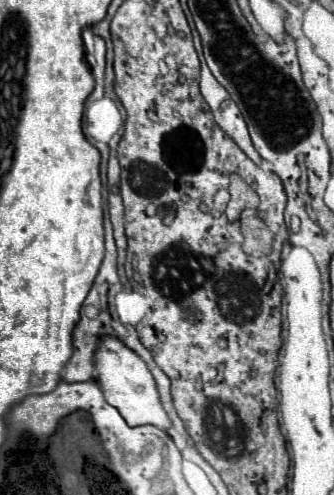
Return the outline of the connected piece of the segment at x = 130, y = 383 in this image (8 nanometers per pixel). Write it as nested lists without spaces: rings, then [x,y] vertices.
[[[101,337],[99,347],[95,349],[95,371],[99,373],[97,381],[101,385],[101,391],[107,399],[107,403],[117,407],[129,425],[151,423],[165,431],[169,429],[171,423],[159,403],[155,379],[151,377],[145,361],[135,351],[127,349],[127,345],[123,345],[123,341],[119,341],[117,337]]]

